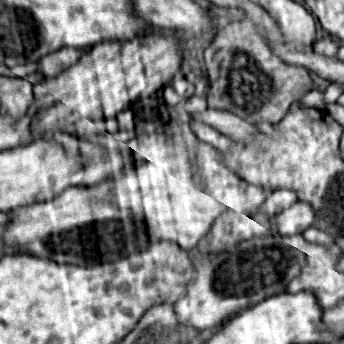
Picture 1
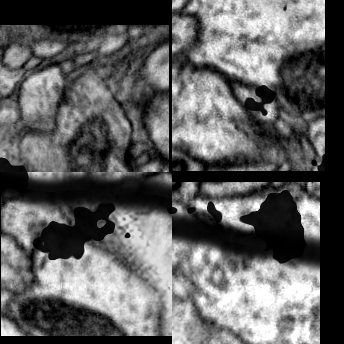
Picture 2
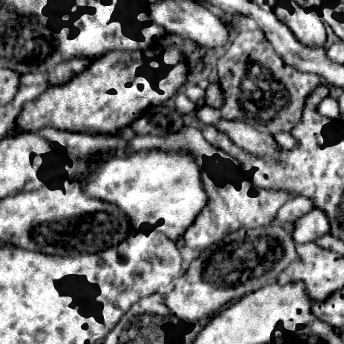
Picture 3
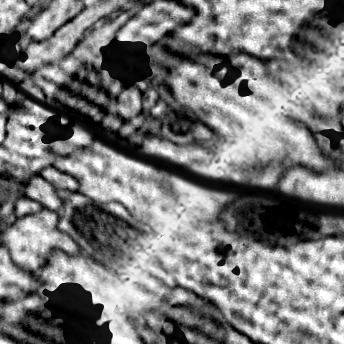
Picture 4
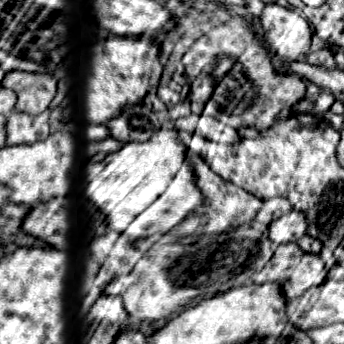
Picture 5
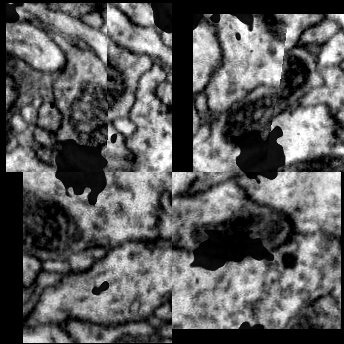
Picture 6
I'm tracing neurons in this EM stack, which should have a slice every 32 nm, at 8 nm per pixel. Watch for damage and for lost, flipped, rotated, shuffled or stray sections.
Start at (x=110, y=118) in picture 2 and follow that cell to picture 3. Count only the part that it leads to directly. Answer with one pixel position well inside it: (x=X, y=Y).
(x=262, y=91)

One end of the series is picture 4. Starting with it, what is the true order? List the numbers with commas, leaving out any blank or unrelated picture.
4, 6, 3, 1, 5, 2

